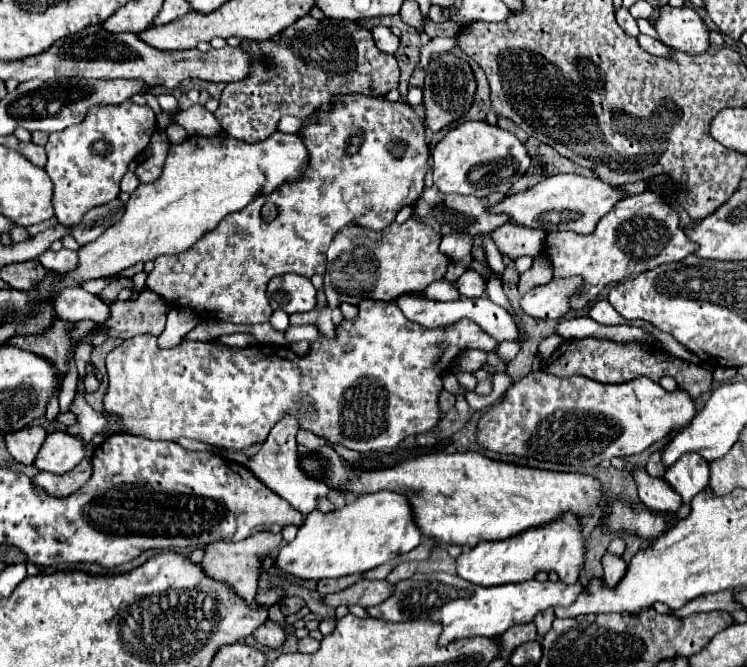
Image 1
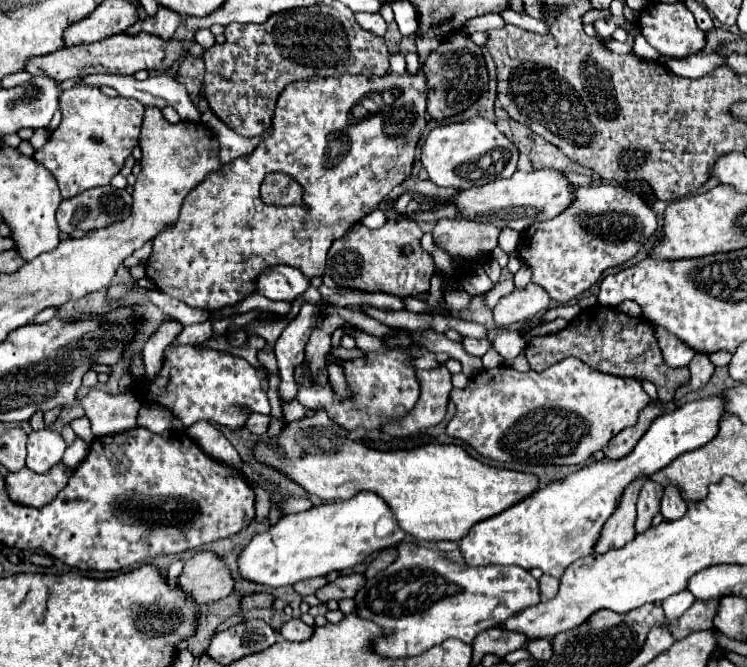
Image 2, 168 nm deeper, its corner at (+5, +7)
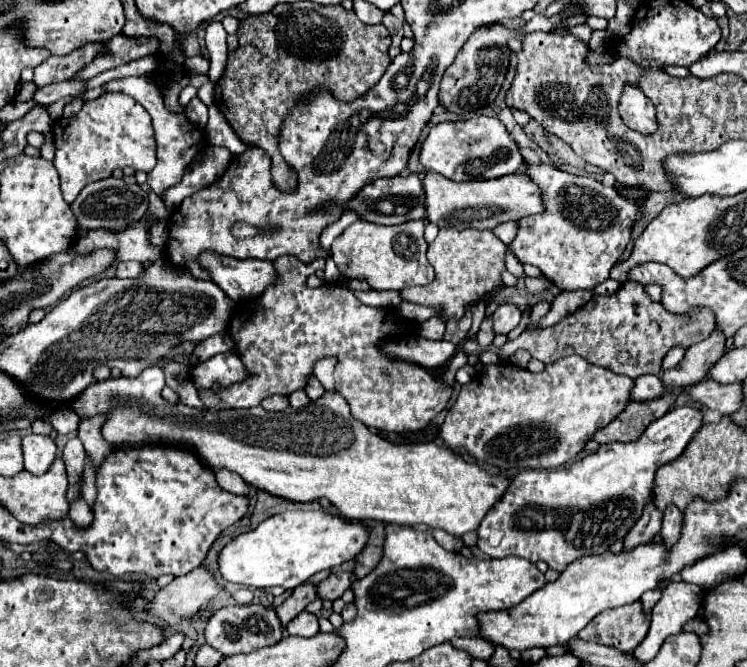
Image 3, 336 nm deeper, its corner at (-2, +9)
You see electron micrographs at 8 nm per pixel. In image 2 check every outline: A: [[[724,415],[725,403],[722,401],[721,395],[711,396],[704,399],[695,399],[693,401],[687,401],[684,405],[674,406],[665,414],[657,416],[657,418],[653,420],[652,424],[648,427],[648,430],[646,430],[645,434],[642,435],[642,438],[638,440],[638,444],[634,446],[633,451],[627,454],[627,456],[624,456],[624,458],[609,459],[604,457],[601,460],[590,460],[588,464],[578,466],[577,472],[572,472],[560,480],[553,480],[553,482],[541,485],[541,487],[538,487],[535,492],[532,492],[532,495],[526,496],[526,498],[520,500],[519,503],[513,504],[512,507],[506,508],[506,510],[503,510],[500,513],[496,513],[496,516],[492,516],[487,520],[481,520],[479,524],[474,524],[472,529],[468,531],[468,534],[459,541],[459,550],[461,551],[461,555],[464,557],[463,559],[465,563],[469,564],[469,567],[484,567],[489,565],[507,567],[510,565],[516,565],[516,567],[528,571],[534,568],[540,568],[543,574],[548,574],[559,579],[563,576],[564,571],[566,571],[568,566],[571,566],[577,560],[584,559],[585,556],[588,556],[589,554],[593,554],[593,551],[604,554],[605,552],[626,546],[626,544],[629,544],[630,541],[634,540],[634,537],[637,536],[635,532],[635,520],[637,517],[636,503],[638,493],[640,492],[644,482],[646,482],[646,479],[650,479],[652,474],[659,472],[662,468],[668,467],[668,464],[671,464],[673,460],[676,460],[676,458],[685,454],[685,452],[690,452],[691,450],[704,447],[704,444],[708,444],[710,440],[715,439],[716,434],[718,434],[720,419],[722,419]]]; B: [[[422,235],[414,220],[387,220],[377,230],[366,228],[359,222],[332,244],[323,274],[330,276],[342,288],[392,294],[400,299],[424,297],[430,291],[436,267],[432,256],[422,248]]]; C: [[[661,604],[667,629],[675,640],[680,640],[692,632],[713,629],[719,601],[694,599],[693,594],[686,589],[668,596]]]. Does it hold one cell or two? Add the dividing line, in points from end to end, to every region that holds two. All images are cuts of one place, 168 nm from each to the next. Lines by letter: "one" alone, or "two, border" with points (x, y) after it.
A: two, border (647, 478), (636, 478), (623, 491), (616, 508), (600, 530), (594, 550)
B: one
C: two, border (694, 599), (682, 615), (667, 624)

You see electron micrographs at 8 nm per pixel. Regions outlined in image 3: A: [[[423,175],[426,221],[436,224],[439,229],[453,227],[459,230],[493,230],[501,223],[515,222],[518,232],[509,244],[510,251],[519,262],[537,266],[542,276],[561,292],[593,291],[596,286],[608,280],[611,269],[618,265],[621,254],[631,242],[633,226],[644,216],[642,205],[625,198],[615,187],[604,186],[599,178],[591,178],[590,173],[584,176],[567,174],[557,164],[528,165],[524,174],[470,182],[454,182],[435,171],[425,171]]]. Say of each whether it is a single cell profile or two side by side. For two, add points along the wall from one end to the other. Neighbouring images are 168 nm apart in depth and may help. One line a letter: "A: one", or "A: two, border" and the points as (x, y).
A: two, border (525, 173), (541, 188), (545, 208), (541, 213), (523, 217), (515, 222)

